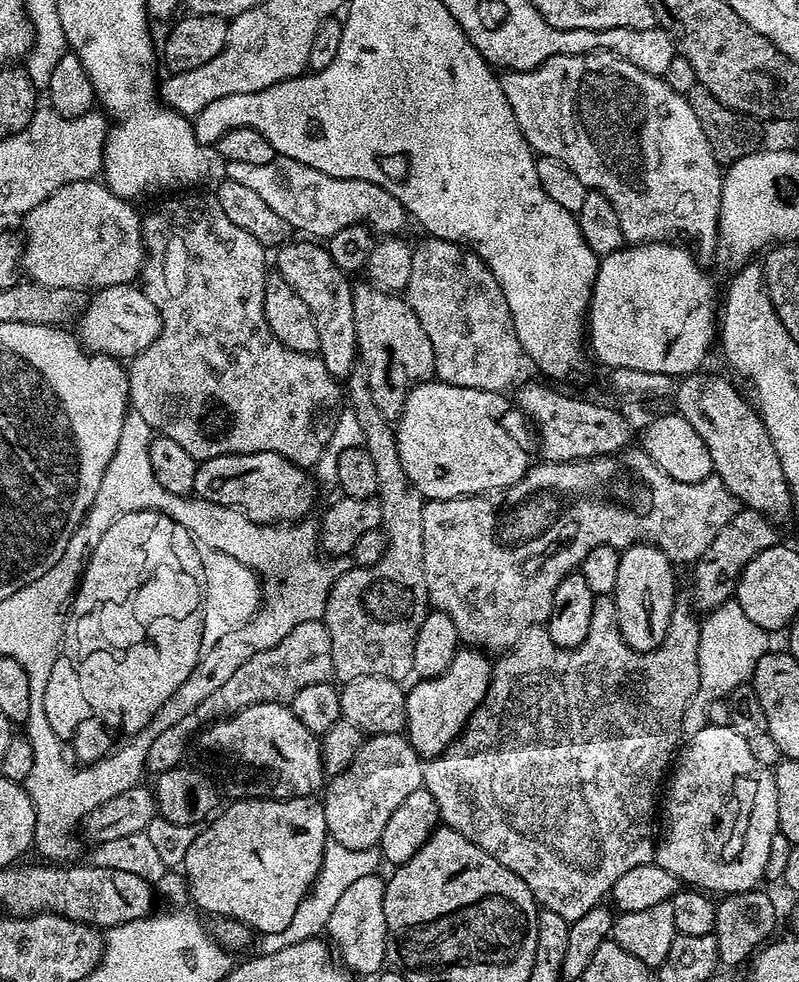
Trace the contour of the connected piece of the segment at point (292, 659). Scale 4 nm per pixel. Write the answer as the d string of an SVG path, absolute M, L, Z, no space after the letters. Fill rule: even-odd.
M323 620L302 622L302 626L294 626L282 642L254 654L254 658L246 658L238 670L214 694L210 694L196 708L186 715L174 726L159 729L153 740L146 744L143 765L149 773L159 774L177 767L184 756L184 751L190 748L194 737L205 726L243 708L258 706L259 704L288 704L305 686L314 686L314 682L329 682L333 679L332 655L330 654L330 634L326 630Z

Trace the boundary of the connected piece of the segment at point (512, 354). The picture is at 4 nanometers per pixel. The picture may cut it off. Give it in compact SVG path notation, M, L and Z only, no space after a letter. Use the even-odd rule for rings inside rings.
M424 238L420 245L416 244L406 299L414 314L418 314L418 322L422 322L426 338L430 338L430 346L434 346L435 375L445 384L466 386L470 390L504 392L521 379L520 367L526 364L526 357L514 330L510 306L506 306L506 294L502 294L502 286L498 286L494 274L490 274L480 257L465 245L435 238Z

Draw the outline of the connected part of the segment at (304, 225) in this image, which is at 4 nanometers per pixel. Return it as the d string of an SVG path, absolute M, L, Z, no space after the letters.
M277 156L266 166L247 165L246 162L227 162L227 179L234 182L242 182L249 190L254 190L278 218L282 218L288 223L289 229L298 231L308 238L327 238L338 234L338 230L346 230L346 226L351 224L364 224L371 228L373 233L384 238L392 238L404 228L404 223L409 223L410 217L404 211L404 207L382 187L381 184L366 182L365 180L350 180L348 178L330 178L330 174L322 174L322 170L314 170L314 166L306 166L302 162L294 162L285 156Z

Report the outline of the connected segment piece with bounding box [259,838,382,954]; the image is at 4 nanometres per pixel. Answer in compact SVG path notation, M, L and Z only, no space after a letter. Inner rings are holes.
M328 839L324 843L322 866L314 878L312 887L304 895L302 902L298 902L298 910L294 910L294 918L290 918L290 923L279 934L261 935L259 951L263 954L274 954L274 950L286 950L286 946L294 946L303 940L317 939L327 929L334 905L342 899L344 891L354 882L358 882L358 878L377 875L379 868L376 867L379 864L382 864L379 847L350 850L347 846L341 846L339 842Z

